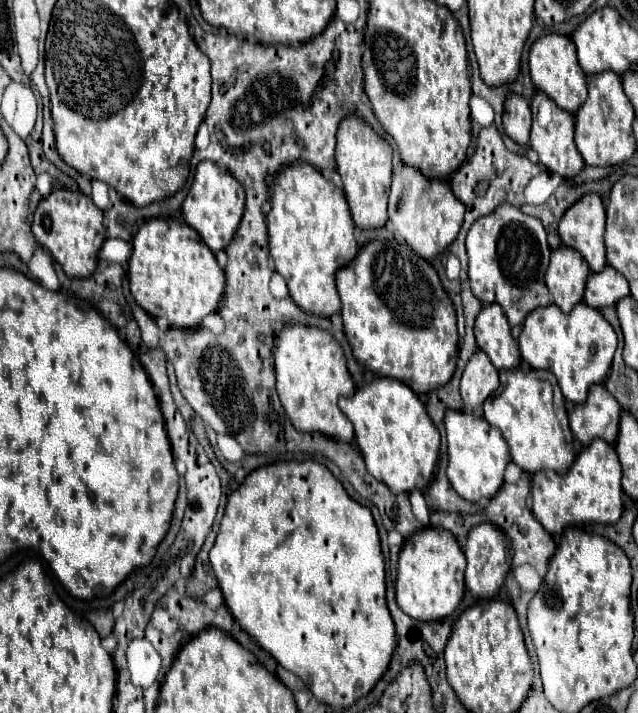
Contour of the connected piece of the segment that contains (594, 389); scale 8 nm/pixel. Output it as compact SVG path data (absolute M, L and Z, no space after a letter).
M593 384L589 388L589 396L583 404L577 404L569 414L569 426L583 444L589 444L595 438L603 438L613 444L619 430L619 414L621 406L603 384Z

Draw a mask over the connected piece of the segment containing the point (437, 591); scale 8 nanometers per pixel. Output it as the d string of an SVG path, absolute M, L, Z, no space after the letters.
M421 528L403 546L397 568L397 604L415 620L441 620L449 616L465 594L465 556L455 536L443 528Z

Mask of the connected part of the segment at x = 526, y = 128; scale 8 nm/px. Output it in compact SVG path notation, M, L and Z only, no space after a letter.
M509 96L509 100L505 100L503 128L509 138L521 146L527 146L531 132L531 108L523 96Z

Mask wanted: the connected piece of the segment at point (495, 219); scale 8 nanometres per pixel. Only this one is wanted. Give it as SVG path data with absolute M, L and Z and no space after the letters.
M501 204L491 214L477 218L467 234L471 290L483 304L501 304L511 326L523 324L529 312L551 304L551 294L543 280L549 254L551 248L541 220L523 214L511 204Z

